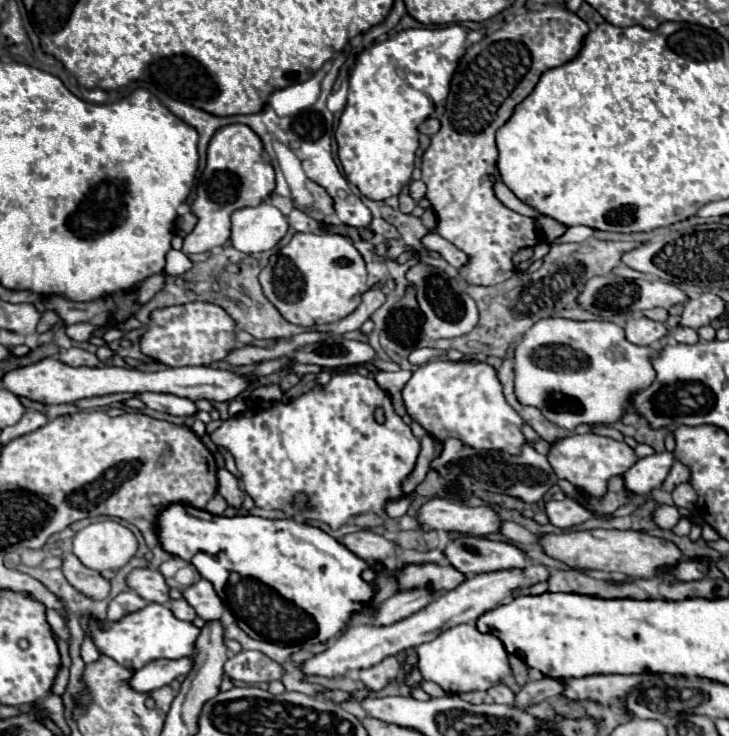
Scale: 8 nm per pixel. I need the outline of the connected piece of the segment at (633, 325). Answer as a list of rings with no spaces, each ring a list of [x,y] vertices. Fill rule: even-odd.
[[[632,317],[632,319],[626,319],[626,339],[634,345],[642,345],[642,347],[648,347],[660,339],[664,339],[668,335],[668,329],[664,323],[658,323],[658,321],[652,321],[648,317]]]

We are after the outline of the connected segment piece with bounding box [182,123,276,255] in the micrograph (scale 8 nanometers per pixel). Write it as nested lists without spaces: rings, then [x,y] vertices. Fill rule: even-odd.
[[[226,125],[218,129],[208,145],[208,165],[198,181],[192,211],[198,223],[190,235],[184,237],[182,251],[186,255],[206,253],[230,239],[230,215],[242,207],[256,207],[270,199],[276,187],[276,171],[264,157],[262,139],[246,125]]]

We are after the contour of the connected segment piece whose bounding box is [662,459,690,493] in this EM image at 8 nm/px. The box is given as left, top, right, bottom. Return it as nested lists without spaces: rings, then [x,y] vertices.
[[[676,459],[674,465],[672,465],[672,469],[670,469],[670,475],[666,477],[666,481],[664,481],[664,485],[662,485],[662,489],[670,493],[676,485],[686,483],[686,481],[690,481],[690,469]]]

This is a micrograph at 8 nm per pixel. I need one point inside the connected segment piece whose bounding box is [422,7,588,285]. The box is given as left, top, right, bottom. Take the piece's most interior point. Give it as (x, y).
(459, 168)

